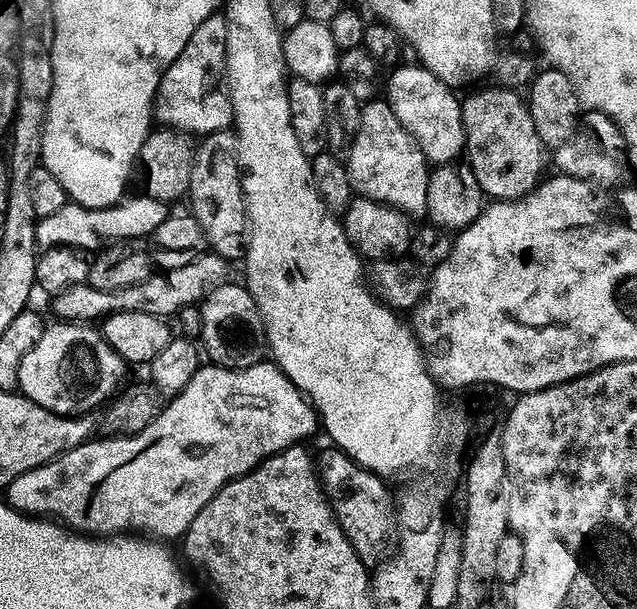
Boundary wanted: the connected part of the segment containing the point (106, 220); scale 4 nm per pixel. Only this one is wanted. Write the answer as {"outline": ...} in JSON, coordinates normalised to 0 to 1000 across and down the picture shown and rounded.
{"outline":[[[245,322],[229,325],[196,323],[181,338],[166,338],[159,345],[143,345],[108,330],[107,337],[93,343],[77,358],[61,360],[57,366],[60,381],[58,406],[69,411],[89,407],[118,407],[127,414],[138,411],[162,412],[166,401],[190,399],[196,394],[226,394],[267,356],[265,333]]]}

